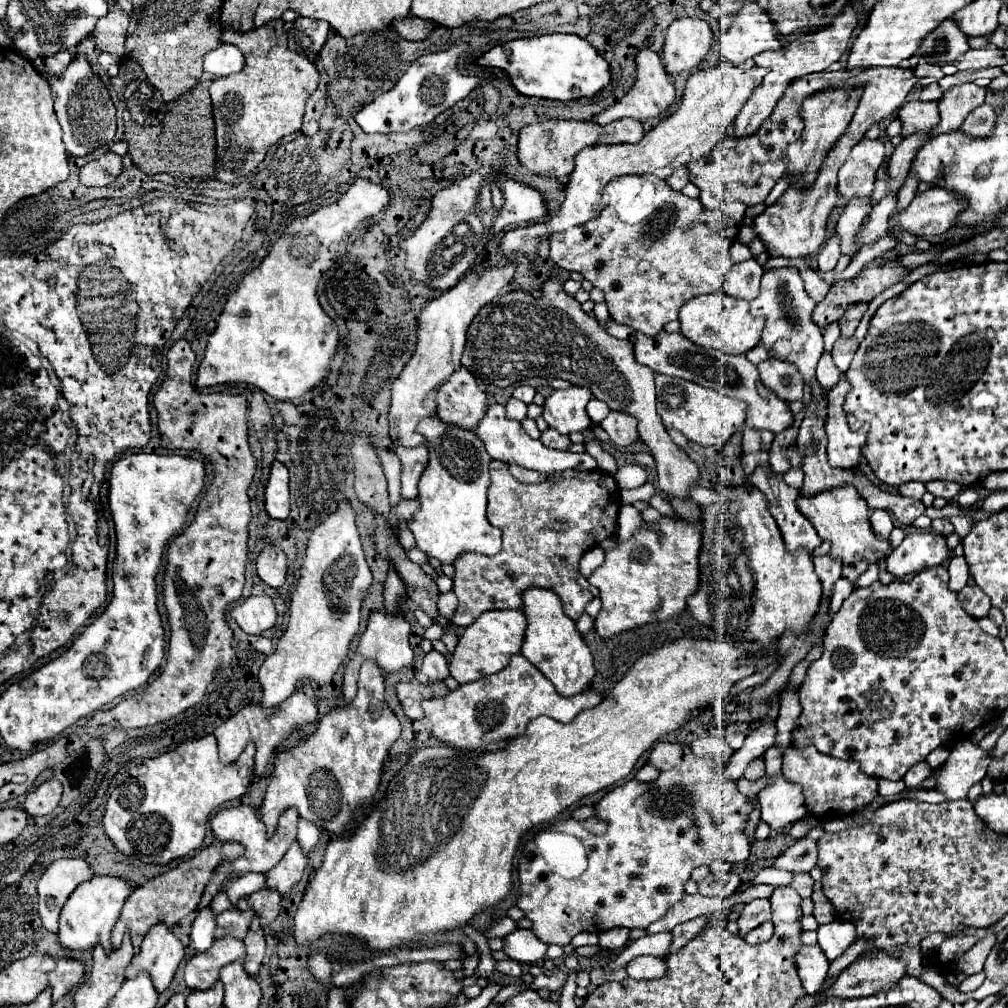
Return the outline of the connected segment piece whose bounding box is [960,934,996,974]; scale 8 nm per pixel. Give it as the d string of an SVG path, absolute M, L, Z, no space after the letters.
M986 934L984 938L980 938L962 958L960 958L960 970L966 974L978 974L984 968L984 962L988 958L990 948L994 946L996 936L994 934Z

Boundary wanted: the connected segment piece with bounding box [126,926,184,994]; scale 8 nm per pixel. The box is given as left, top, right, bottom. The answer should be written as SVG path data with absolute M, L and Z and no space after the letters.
M154 926L144 936L140 954L132 958L126 970L126 978L130 980L136 978L136 974L146 972L152 978L156 992L162 994L170 986L182 958L184 946L172 934L172 930L164 930L164 926Z

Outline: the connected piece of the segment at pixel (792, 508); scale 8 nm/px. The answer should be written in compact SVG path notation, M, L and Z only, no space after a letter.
M770 468L754 470L752 476L748 476L748 480L750 480L750 484L752 484L754 488L758 488L758 490L766 496L768 506L770 506L770 514L774 516L774 520L776 520L780 532L782 532L782 538L784 538L786 550L792 552L792 550L798 550L798 548L806 548L806 550L812 554L812 550L814 550L816 546L820 546L822 540L820 540L820 536L816 534L814 526L808 522L808 518L806 518L806 516L798 510L798 506L796 506L798 490L792 488L792 486L788 486L788 484L786 484L782 478L778 478L776 474L772 474Z

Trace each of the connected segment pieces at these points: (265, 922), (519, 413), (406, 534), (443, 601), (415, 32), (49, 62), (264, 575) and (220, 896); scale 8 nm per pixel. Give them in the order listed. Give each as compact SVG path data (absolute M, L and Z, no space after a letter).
M260 890L260 892L254 892L250 896L244 896L238 900L236 908L246 912L246 910L252 910L260 916L260 924L262 926L270 926L278 914L280 914L280 900L282 896L274 890Z
M510 398L506 404L508 410L508 418L516 418L516 420L524 420L526 418L526 404L522 400Z
M402 522L402 524L398 524L398 528L400 528L400 534L398 534L398 540L400 540L400 544L402 544L406 550L412 550L412 548L416 548L414 536L412 536L412 532L408 530L408 526Z
M454 592L440 594L440 598L438 598L438 610L440 610L440 614L442 614L446 620L450 620L450 618L454 616L456 608L458 608L458 598L456 598Z
M416 16L396 20L392 26L394 26L394 28L396 28L396 32L400 34L400 38L410 40L410 42L426 40L426 38L430 36L430 32L434 30L434 24L432 24L432 22L422 20L422 18L416 18Z
M64 50L62 54L56 54L52 58L44 58L44 70L46 70L46 74L58 78L68 68L70 62L72 62L72 54L68 50Z
M264 546L258 560L256 560L258 576L270 586L280 588L286 582L288 574L288 560L286 554L276 546Z
M218 892L218 894L214 896L212 908L216 910L216 914L220 914L220 912L224 912L224 910L232 910L232 908L234 908L234 904L230 902L230 898L228 898L228 894L226 894L226 892Z

